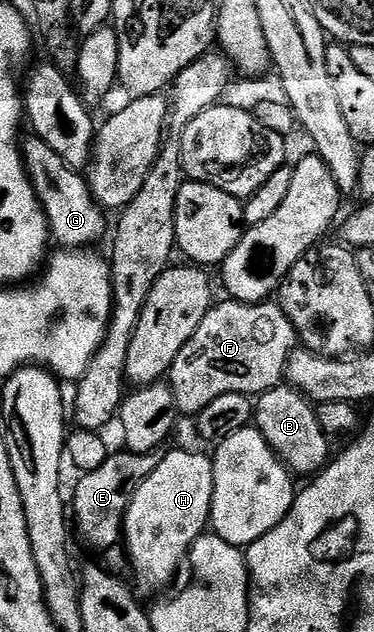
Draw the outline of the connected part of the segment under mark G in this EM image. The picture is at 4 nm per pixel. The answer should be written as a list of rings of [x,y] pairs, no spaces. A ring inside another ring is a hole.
[[[31,136],[28,138],[29,138],[28,142],[26,139],[26,141],[24,141],[21,146],[21,149],[23,152],[23,161],[27,167],[27,174],[31,178],[31,183],[33,184],[33,188],[35,189],[35,195],[37,196],[37,200],[41,204],[41,208],[43,209],[43,211],[45,212],[45,216],[47,217],[47,228],[48,228],[48,230],[51,231],[52,239],[54,239],[54,241],[56,243],[59,241],[60,243],[58,245],[63,248],[91,248],[91,247],[94,247],[96,245],[94,242],[97,241],[98,238],[101,237],[102,234],[106,232],[106,230],[108,233],[109,222],[108,222],[108,226],[107,226],[108,215],[105,213],[103,207],[100,206],[98,202],[96,202],[95,197],[93,197],[93,195],[91,195],[91,188],[90,188],[90,185],[89,185],[86,177],[84,177],[84,175],[82,173],[80,173],[80,171],[73,169],[73,167],[71,167],[69,164],[65,164],[65,160],[61,160],[61,156],[57,156],[57,152],[53,152],[53,148],[49,148],[49,144],[45,144],[44,142],[42,142],[42,140],[40,138],[37,138],[34,136]]]

